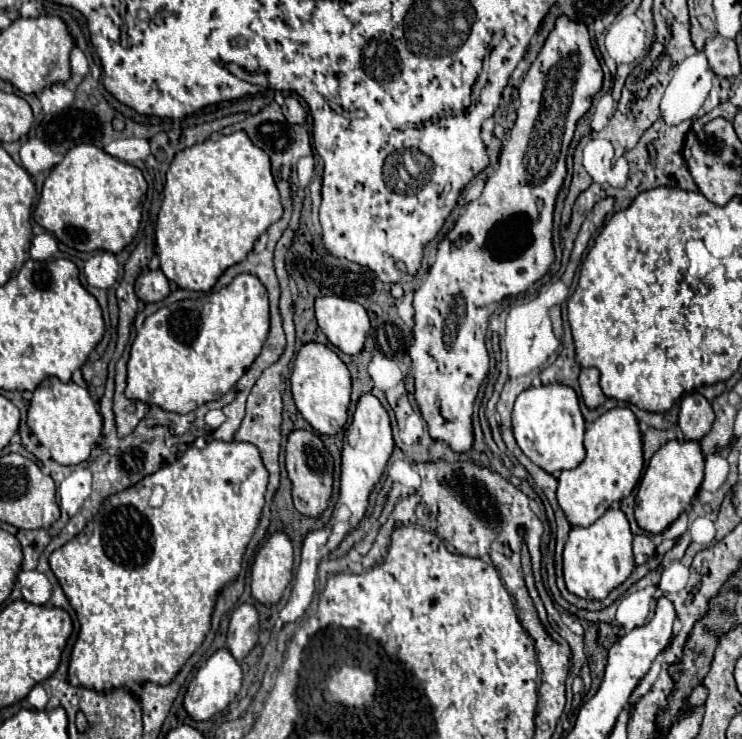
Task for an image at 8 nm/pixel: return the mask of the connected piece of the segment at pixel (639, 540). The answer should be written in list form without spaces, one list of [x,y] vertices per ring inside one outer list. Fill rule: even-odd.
[[[639,534],[633,538],[633,554],[635,554],[635,564],[641,566],[655,554],[655,544],[647,534]]]

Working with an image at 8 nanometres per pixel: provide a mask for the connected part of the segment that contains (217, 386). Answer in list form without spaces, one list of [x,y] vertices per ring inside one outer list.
[[[251,274],[235,276],[229,286],[217,292],[163,306],[145,318],[135,336],[127,362],[125,396],[177,414],[219,400],[259,356],[267,332],[267,290]]]

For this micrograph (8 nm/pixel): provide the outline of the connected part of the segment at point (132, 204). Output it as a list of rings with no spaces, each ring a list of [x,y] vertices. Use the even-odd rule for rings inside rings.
[[[79,144],[67,150],[63,160],[47,176],[39,204],[33,212],[33,220],[69,248],[75,248],[79,252],[107,250],[117,254],[135,238],[139,230],[141,198],[145,196],[145,192],[147,192],[147,182],[139,168],[109,156],[105,150],[93,144]]]

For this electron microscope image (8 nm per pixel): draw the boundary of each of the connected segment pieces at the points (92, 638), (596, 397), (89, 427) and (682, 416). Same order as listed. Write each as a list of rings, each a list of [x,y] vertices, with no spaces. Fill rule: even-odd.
[[[211,440],[211,442],[207,442],[207,446],[203,450],[189,446],[189,450],[175,464],[167,464],[167,466],[159,468],[155,474],[145,476],[139,484],[129,486],[127,490],[117,492],[113,496],[107,496],[103,500],[99,512],[95,514],[95,518],[73,540],[69,540],[65,546],[61,546],[59,550],[55,550],[49,556],[51,570],[57,576],[61,588],[81,624],[77,642],[71,652],[69,672],[67,672],[67,682],[71,686],[83,686],[83,688],[97,690],[97,692],[111,692],[111,690],[119,690],[119,688],[131,688],[131,684],[135,684],[135,682],[137,684],[153,682],[153,684],[161,684],[161,686],[167,686],[173,682],[173,678],[177,676],[181,666],[189,660],[189,656],[205,640],[205,634],[209,632],[209,626],[211,626],[211,612],[213,612],[213,606],[215,606],[215,600],[217,600],[221,588],[225,584],[233,582],[241,570],[241,556],[243,556],[245,546],[251,540],[251,536],[257,528],[259,516],[261,516],[267,480],[269,480],[269,474],[261,462],[259,450],[249,442]]]
[[[583,368],[579,374],[579,384],[581,384],[583,402],[589,410],[599,408],[607,400],[599,388],[599,370],[597,368]]]
[[[53,376],[45,378],[33,392],[27,410],[27,426],[37,436],[39,444],[51,452],[53,460],[67,466],[85,462],[101,436],[101,416],[87,388],[81,388],[75,382],[65,384]]]
[[[687,394],[679,408],[679,428],[683,438],[689,442],[699,442],[705,434],[709,434],[713,426],[713,408],[711,404],[699,394]]]

